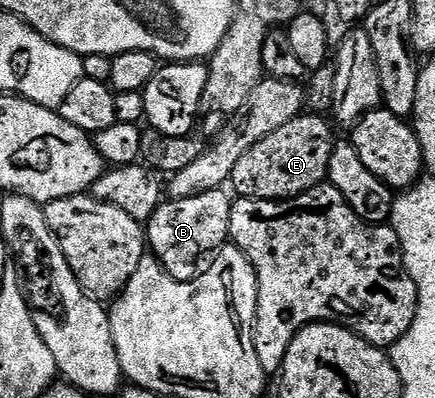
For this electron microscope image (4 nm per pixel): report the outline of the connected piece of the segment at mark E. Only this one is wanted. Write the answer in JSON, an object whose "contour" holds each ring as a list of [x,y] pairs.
{"contour":[[[300,114],[292,122],[284,122],[280,130],[272,130],[264,142],[256,142],[248,154],[240,154],[229,179],[237,195],[244,200],[291,200],[323,183],[336,143],[331,121],[326,119],[322,114]]]}

